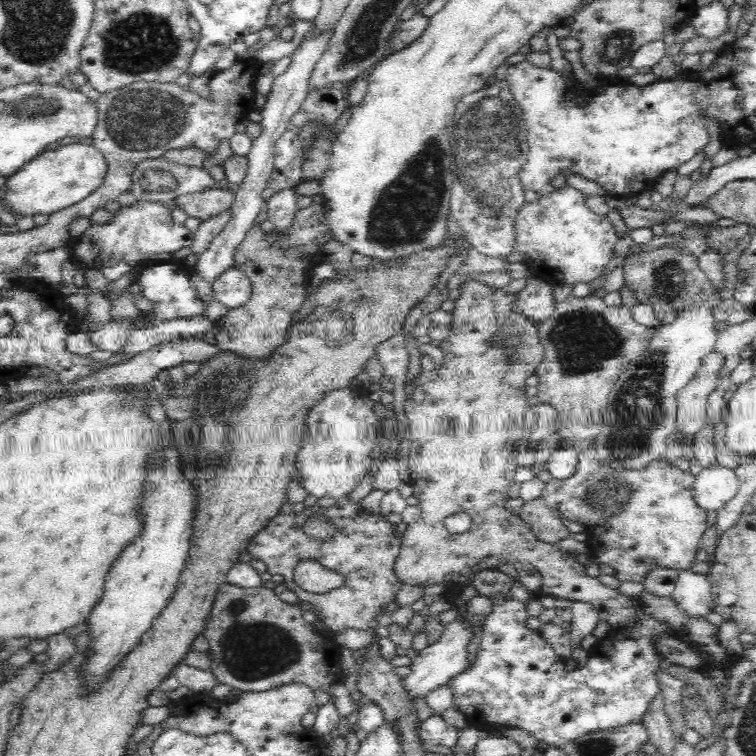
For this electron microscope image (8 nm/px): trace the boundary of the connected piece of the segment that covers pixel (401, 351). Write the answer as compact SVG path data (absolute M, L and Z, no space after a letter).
M398 333L376 347L377 359L383 366L385 376L390 376L396 386L406 382L408 374L408 351L404 345L404 335Z

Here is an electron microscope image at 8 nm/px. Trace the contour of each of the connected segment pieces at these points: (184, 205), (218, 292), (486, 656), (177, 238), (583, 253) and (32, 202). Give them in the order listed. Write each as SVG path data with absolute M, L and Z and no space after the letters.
M208 189L204 192L180 195L175 198L178 208L182 208L189 218L206 221L228 211L234 200L234 191L228 189Z
M233 266L211 284L212 300L218 300L230 310L246 304L251 292L250 279Z
M644 589L638 596L634 596L637 603L641 605L640 614L636 620L640 623L630 623L634 627L634 636L628 638L628 626L620 629L610 629L603 625L596 633L597 643L592 646L588 657L588 664L580 666L580 670L566 672L560 658L536 631L526 630L526 618L528 613L526 607L518 600L492 599L493 611L484 618L482 644L478 650L478 660L472 668L466 672L457 674L456 678L450 679L450 688L454 694L454 707L467 718L467 723L475 729L502 726L502 729L522 728L528 730L536 740L546 742L548 746L562 746L564 742L580 738L585 734L597 730L617 729L630 723L643 724L644 715L647 713L654 700L662 694L657 676L662 672L663 656L655 647L655 642L662 638L662 633L672 635L676 639L686 642L701 659L701 664L695 670L707 678L712 669L732 668L738 658L730 654L727 648L722 646L718 637L719 625L707 621L704 616L691 616L682 610L671 596L654 596Z
M135 199L132 204L119 206L115 211L117 212L110 212L112 214L110 222L92 224L77 238L69 236L68 240L66 240L65 246L69 249L69 258L74 263L74 266L78 264L84 270L101 270L104 266L123 262L134 270L138 266L150 262L150 259L148 259L150 254L156 256L156 254L166 252L166 254L172 255L176 250L180 250L180 248L191 246L195 239L195 233L190 231L184 224L174 223L171 216L172 209L160 201L150 202Z
M567 184L561 189L554 188L554 192L547 197L538 197L534 204L526 203L526 206L522 205L522 208L519 208L512 229L512 234L515 235L512 251L524 252L524 256L528 258L527 265L532 264L532 276L545 279L552 284L558 281L572 285L578 282L589 283L600 277L606 264L612 260L615 254L614 245L619 239L607 218L597 216L586 206L586 199L587 196L582 191Z
M73 142L49 147L41 155L24 164L5 182L6 202L14 214L52 214L68 208L92 194L106 178L108 165L93 143Z

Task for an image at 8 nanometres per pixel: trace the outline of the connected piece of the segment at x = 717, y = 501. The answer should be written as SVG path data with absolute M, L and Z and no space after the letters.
M716 463L696 474L694 501L702 510L710 512L729 502L738 490L739 481L735 470Z

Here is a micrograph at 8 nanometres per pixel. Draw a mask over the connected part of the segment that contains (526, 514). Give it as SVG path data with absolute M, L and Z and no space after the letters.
M542 498L525 502L518 515L544 542L555 544L572 534Z

